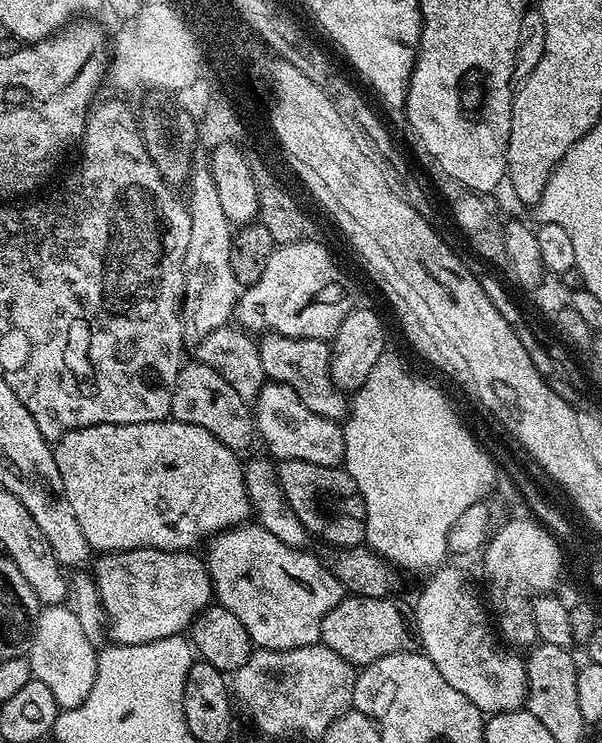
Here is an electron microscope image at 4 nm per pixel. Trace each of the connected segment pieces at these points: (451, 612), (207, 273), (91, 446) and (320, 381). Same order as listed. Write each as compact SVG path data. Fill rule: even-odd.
M450 564L437 569L431 576L433 577L418 598L416 616L414 612L414 626L419 641L420 638L422 640L420 646L424 654L434 662L442 678L445 678L454 690L466 695L482 714L496 715L499 712L521 709L528 694L527 663L521 655L518 657L508 652L510 650L499 640L493 623L492 626L490 624L481 589L479 592L473 578L466 571Z
M208 174L193 175L187 185L192 195L193 216L190 246L185 254L183 301L184 339L198 342L214 330L225 327L233 319L238 303L238 285L232 269L232 238L234 225L222 212L217 187Z
M166 419L158 422L138 422L137 424L99 424L98 426L90 426L89 428L76 428L73 432L67 432L55 441L54 451L56 461L58 462L58 474L62 474L62 486L66 490L66 498L70 502L70 510L74 510L74 518L78 518L78 526L82 526L82 534L86 534L86 542L97 553L105 552L129 552L132 548L157 548L158 550L166 550L167 552L183 552L185 550L195 549L195 544L203 545L205 541L216 535L217 532L225 532L228 528L237 527L249 519L252 512L252 504L248 501L246 494L246 486L244 485L244 464L241 457L235 452L231 452L226 446L222 446L222 442L218 442L218 438L214 438L214 434L210 434L210 430L202 430L202 426L190 426L181 420Z
M291 337L289 342L276 342L274 356L270 356L270 352L266 352L268 362L263 364L264 374L269 381L284 383L286 386L292 387L301 399L307 401L314 414L340 422L347 417L350 411L350 400L332 381L329 368L331 349L324 347L326 347L325 341L318 339L294 339Z

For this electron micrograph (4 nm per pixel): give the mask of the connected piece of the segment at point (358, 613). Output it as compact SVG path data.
M355 594L345 595L344 599L338 602L338 606L334 606L334 610L330 610L330 614L326 614L326 618L322 618L321 641L330 650L334 650L334 654L338 654L347 664L353 666L367 666L378 662L378 658L409 651L413 647L414 628L410 623L409 613L407 616L394 601L395 599L386 596L370 598Z

